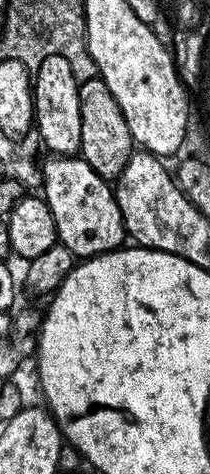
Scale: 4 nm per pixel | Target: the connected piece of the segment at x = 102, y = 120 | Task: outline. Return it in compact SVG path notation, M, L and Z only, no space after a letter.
M98 76L79 84L79 99L81 100L81 148L79 154L97 172L97 176L114 180L125 172L125 164L129 164L135 141L131 139L129 124L125 124L125 116L113 100L113 92L109 92L109 84Z

